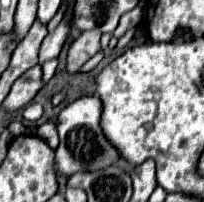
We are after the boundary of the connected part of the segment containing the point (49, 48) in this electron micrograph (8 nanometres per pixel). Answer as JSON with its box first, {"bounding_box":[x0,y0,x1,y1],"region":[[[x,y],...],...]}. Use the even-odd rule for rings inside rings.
{"bounding_box":[38,20,70,66],"region":[[[62,20],[60,26],[58,26],[52,34],[48,34],[48,36],[44,38],[44,42],[42,42],[42,46],[40,46],[40,54],[38,54],[38,64],[40,64],[40,66],[42,66],[44,62],[52,60],[52,58],[58,58],[58,54],[60,54],[60,50],[62,50],[62,44],[66,42],[68,32],[70,32],[70,28],[68,28],[66,20]]]}

